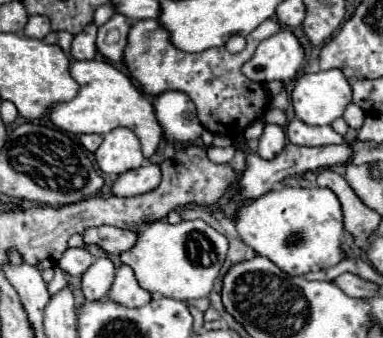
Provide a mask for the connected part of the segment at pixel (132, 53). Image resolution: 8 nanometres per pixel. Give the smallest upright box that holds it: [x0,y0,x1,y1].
[123,19,281,137]

